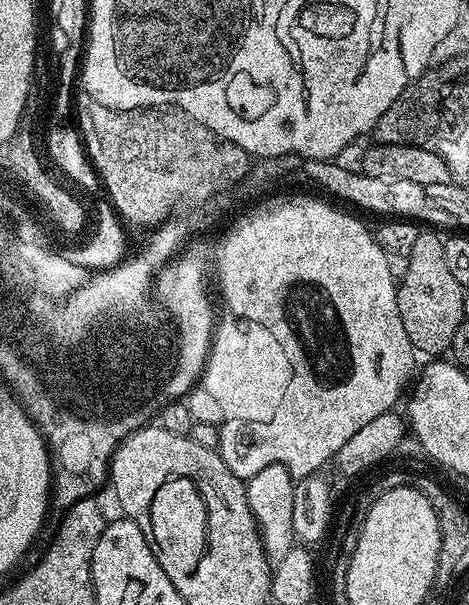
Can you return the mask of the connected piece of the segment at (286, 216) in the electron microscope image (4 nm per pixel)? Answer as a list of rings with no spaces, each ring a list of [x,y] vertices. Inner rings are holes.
[[[291,200],[280,208],[271,208],[268,212],[259,212],[256,216],[247,216],[236,228],[227,232],[227,237],[217,244],[215,249],[214,275],[218,278],[217,290],[221,300],[231,300],[231,308],[235,312],[247,312],[247,316],[255,316],[255,320],[267,320],[271,324],[271,332],[283,340],[283,348],[291,352],[291,364],[295,364],[295,380],[291,380],[291,392],[287,392],[287,404],[279,408],[279,416],[275,416],[275,424],[267,424],[267,428],[239,428],[239,424],[231,424],[231,428],[219,428],[219,447],[217,449],[225,466],[238,480],[244,482],[253,478],[257,470],[265,470],[265,466],[280,464],[290,470],[296,478],[311,476],[320,471],[322,464],[334,461],[335,455],[373,418],[381,418],[381,414],[392,411],[396,407],[399,395],[412,383],[416,371],[415,347],[409,342],[409,334],[405,334],[405,325],[401,322],[401,310],[397,310],[397,276],[391,273],[392,261],[377,246],[371,237],[371,228],[363,225],[355,216],[334,208],[331,204],[322,204],[319,200]]]

